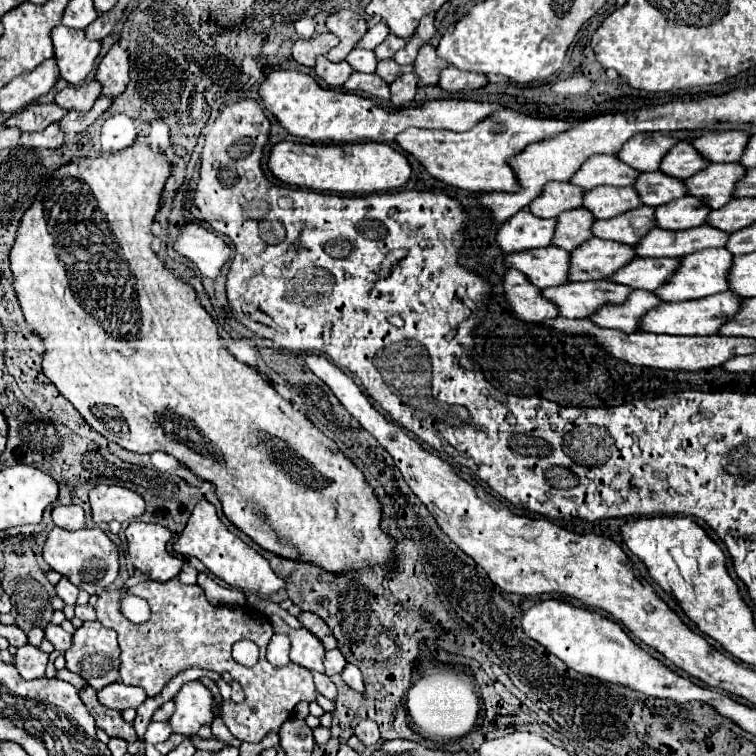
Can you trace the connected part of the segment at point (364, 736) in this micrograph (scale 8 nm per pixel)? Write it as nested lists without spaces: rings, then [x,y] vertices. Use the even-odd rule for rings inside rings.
[[[361,720],[359,724],[357,724],[357,728],[355,728],[355,734],[367,744],[367,746],[375,746],[375,744],[379,744],[379,740],[381,740],[381,736],[379,736],[379,726],[373,722],[373,720]]]

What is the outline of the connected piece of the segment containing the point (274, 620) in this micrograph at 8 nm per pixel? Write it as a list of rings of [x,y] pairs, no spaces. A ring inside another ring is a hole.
[[[269,616],[271,626],[279,634],[291,636],[291,662],[307,668],[307,670],[317,670],[323,672],[323,644],[319,644],[317,636],[311,636],[307,628],[291,628],[287,626],[279,616]]]

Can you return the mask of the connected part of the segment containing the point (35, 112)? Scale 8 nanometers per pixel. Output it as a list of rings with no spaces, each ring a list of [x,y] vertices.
[[[31,104],[21,112],[9,116],[5,126],[17,126],[21,132],[39,132],[45,130],[49,124],[59,122],[67,110],[59,108],[57,104]]]

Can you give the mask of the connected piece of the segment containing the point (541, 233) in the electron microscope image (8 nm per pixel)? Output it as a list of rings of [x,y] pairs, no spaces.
[[[529,210],[511,216],[497,232],[497,244],[505,252],[547,248],[555,236],[555,218],[537,218]]]

